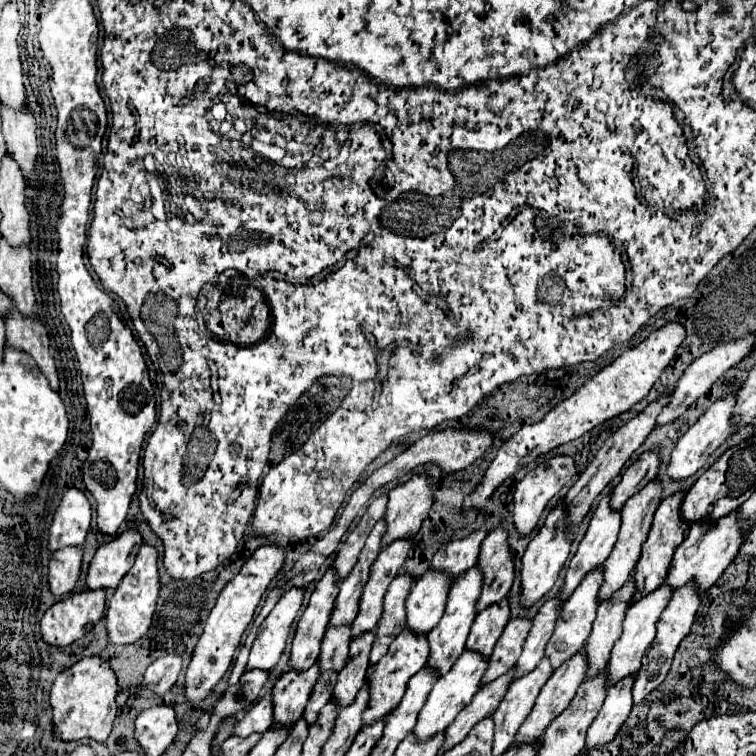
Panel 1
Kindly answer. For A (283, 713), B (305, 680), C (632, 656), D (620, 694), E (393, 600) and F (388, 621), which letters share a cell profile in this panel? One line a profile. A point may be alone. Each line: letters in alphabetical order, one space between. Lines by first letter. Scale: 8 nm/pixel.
A B
C
D
E F

